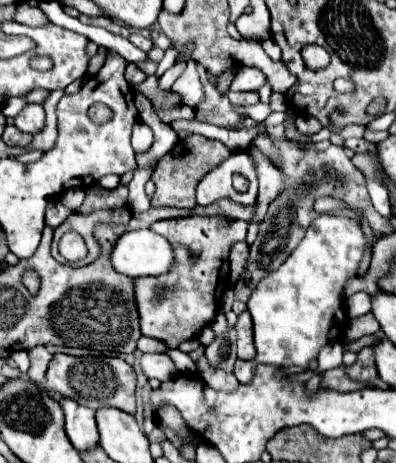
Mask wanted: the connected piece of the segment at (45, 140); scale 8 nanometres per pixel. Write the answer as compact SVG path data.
M54 90L46 102L42 104L44 110L46 110L46 128L42 130L42 134L34 136L30 148L32 150L40 150L40 152L48 152L54 144L56 144L56 136L58 136L58 130L56 130L56 104L58 100L64 96L62 90Z

